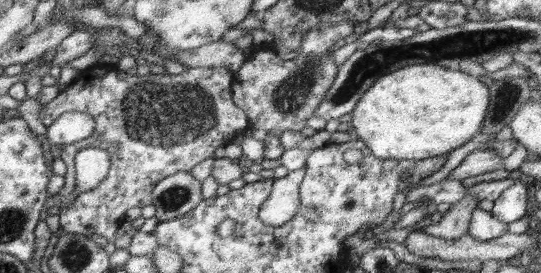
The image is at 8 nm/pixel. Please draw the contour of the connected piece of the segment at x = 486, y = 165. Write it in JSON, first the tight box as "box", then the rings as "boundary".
{"box":[447,149,503,181],"boundary":[[[475,149],[453,170],[447,177],[463,181],[468,177],[475,177],[484,173],[503,169],[503,157],[497,155],[493,149]]]}

